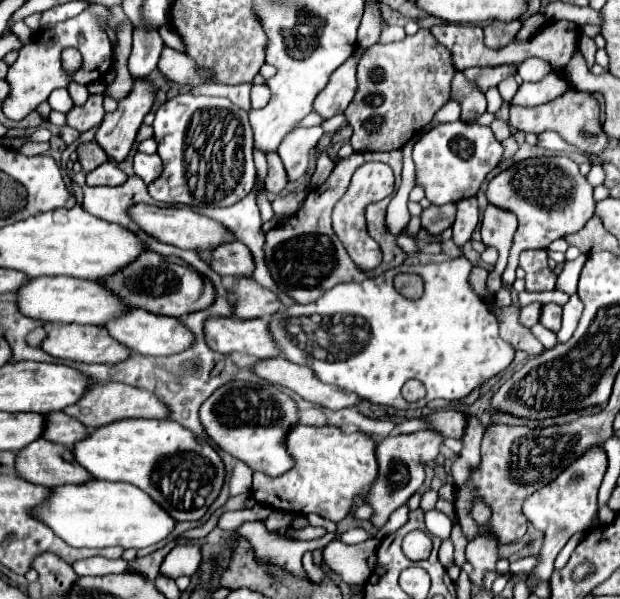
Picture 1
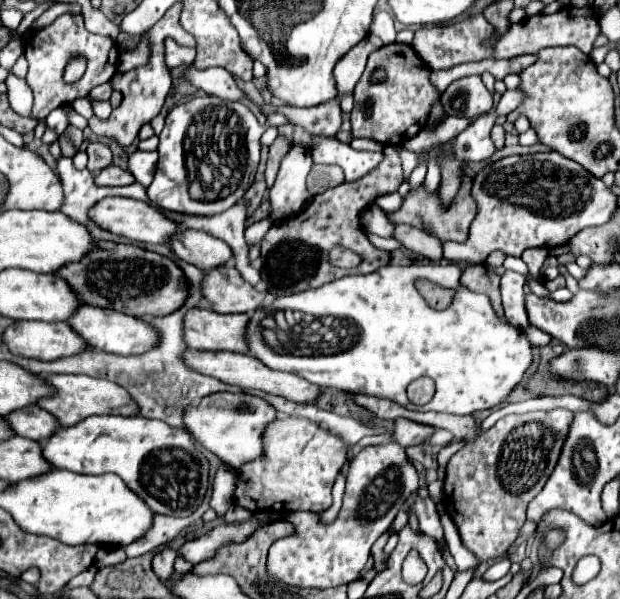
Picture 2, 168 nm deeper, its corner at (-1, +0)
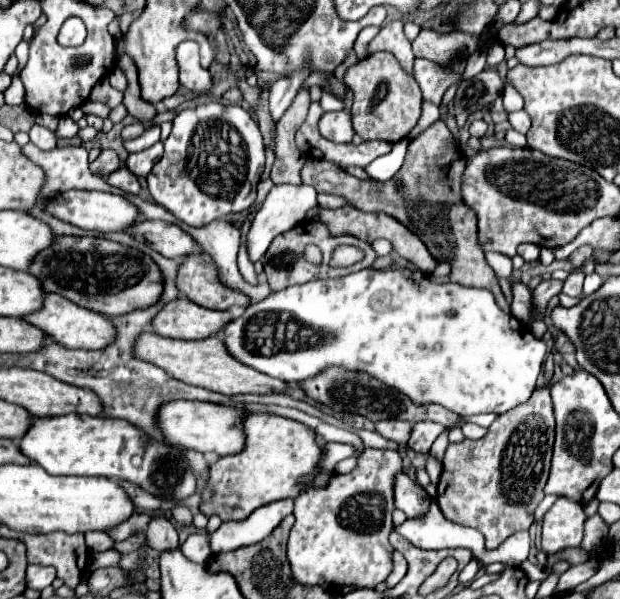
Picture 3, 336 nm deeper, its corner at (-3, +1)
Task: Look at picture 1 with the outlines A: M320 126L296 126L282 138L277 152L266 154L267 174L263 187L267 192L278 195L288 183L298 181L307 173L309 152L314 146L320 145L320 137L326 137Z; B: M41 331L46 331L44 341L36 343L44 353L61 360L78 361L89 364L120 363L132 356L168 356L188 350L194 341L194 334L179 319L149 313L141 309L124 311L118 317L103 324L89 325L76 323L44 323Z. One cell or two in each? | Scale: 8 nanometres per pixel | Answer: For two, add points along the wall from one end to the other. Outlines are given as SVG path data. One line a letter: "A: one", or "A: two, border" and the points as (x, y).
A: two, border (277, 152), (283, 167), (289, 182)
B: two, border (102, 326), (114, 339), (133, 353)

